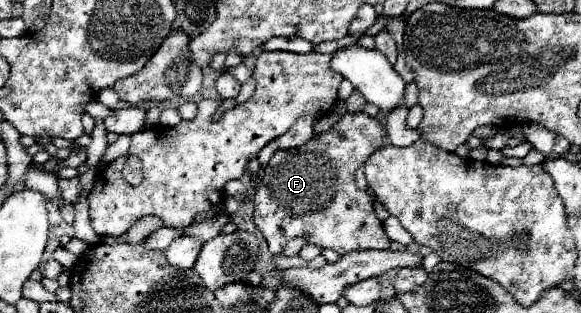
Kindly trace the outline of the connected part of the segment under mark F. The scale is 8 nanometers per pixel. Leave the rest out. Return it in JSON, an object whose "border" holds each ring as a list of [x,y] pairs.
{"border":[[[347,112],[341,122],[337,122],[329,132],[319,138],[309,140],[307,144],[293,150],[279,150],[271,158],[267,170],[261,178],[261,188],[255,194],[255,216],[253,222],[265,236],[271,254],[281,254],[283,246],[295,236],[311,234],[311,242],[329,250],[335,250],[339,256],[345,256],[355,250],[387,250],[391,240],[387,238],[381,220],[373,214],[371,196],[357,188],[355,170],[365,164],[365,160],[381,148],[385,138],[385,128],[377,118],[371,118],[363,112]]]}

